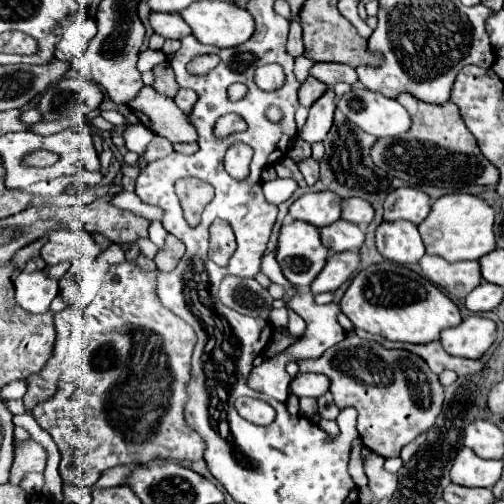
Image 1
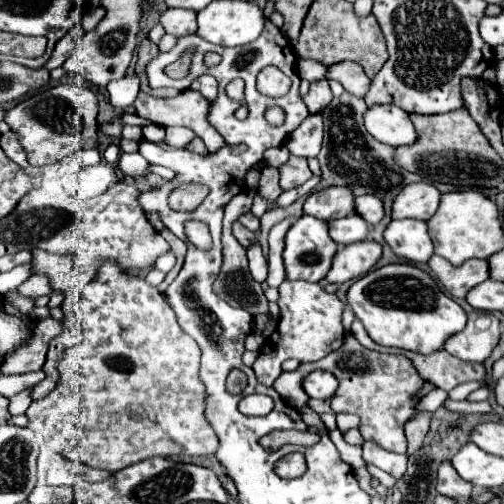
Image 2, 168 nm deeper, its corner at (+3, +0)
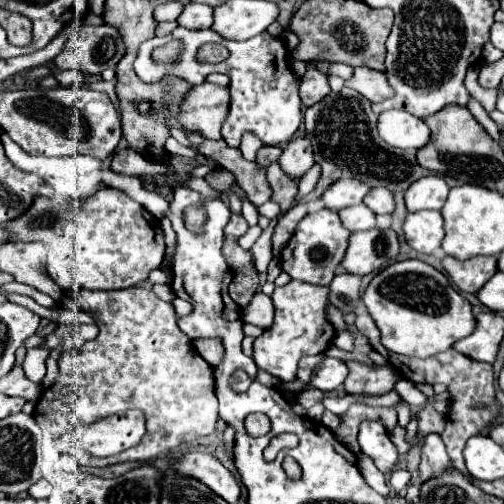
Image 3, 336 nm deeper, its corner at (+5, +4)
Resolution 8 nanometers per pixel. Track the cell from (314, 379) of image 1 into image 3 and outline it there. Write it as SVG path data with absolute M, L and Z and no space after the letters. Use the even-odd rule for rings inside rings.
M325 357L315 369L313 369L313 375L311 375L311 381L309 385L327 393L327 391L333 391L337 387L343 385L347 377L347 367L341 359L333 359L333 357Z

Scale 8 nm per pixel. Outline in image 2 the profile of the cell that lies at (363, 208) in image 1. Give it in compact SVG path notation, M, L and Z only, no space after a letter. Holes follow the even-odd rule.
M361 195L355 199L355 211L361 213L361 217L365 217L367 223L379 223L385 215L383 211L383 203L379 197L375 195Z

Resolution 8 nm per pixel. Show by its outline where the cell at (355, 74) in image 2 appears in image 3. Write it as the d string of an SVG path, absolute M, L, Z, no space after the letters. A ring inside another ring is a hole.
M355 67L353 77L349 81L345 81L347 87L355 89L357 93L361 93L363 97L367 97L371 103L383 101L387 97L391 97L391 87L387 83L387 77L383 79L385 73L367 69L367 67Z

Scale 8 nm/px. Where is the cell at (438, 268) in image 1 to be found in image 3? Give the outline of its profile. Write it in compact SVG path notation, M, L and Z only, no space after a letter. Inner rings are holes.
M443 257L443 269L447 273L447 277L451 279L451 283L467 293L477 293L487 279L493 277L493 273L497 271L497 259L495 257L471 257L465 261L459 261L455 257Z

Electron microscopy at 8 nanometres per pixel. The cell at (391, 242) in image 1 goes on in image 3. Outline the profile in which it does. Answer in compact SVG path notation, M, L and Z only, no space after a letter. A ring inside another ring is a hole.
M417 211L409 213L403 223L405 241L419 253L435 253L441 247L443 217L439 211Z

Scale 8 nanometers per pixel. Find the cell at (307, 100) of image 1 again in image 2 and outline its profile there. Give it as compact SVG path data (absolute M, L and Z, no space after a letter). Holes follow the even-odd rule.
M319 79L311 83L309 93L305 95L305 105L309 109L309 113L319 113L321 109L325 109L325 105L329 105L329 101L333 99L333 93L329 89L327 79Z

